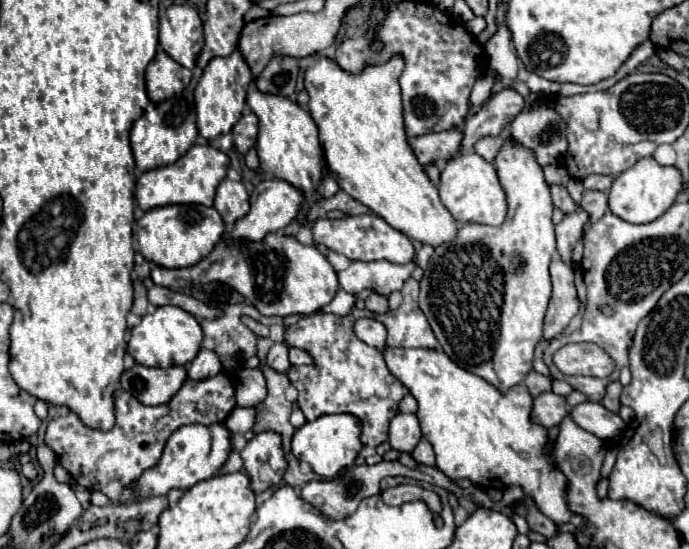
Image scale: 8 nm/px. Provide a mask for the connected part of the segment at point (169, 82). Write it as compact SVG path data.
M163 49L157 51L155 59L149 63L145 71L147 95L153 103L181 95L189 81L191 71L185 69L183 65L177 65L177 61L173 61Z

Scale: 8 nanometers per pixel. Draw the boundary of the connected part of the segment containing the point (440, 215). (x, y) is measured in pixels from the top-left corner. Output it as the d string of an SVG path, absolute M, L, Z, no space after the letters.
M319 57L311 69L305 71L305 89L309 93L309 113L319 127L319 141L325 153L329 175L339 187L353 199L367 205L379 217L383 217L393 229L405 233L409 239L423 245L443 245L457 237L459 221L439 201L439 191L425 173L425 167L417 161L403 123L403 105L399 75L403 71L403 59L393 57L385 65L365 67L363 73L353 75L343 71L335 61Z

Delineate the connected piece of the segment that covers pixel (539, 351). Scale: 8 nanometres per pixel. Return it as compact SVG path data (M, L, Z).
M540 342L534 352L533 369L542 375L551 377L549 369L543 361L543 346L540 345Z

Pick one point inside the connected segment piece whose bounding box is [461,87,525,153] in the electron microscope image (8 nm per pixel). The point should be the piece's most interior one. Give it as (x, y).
(497, 114)

